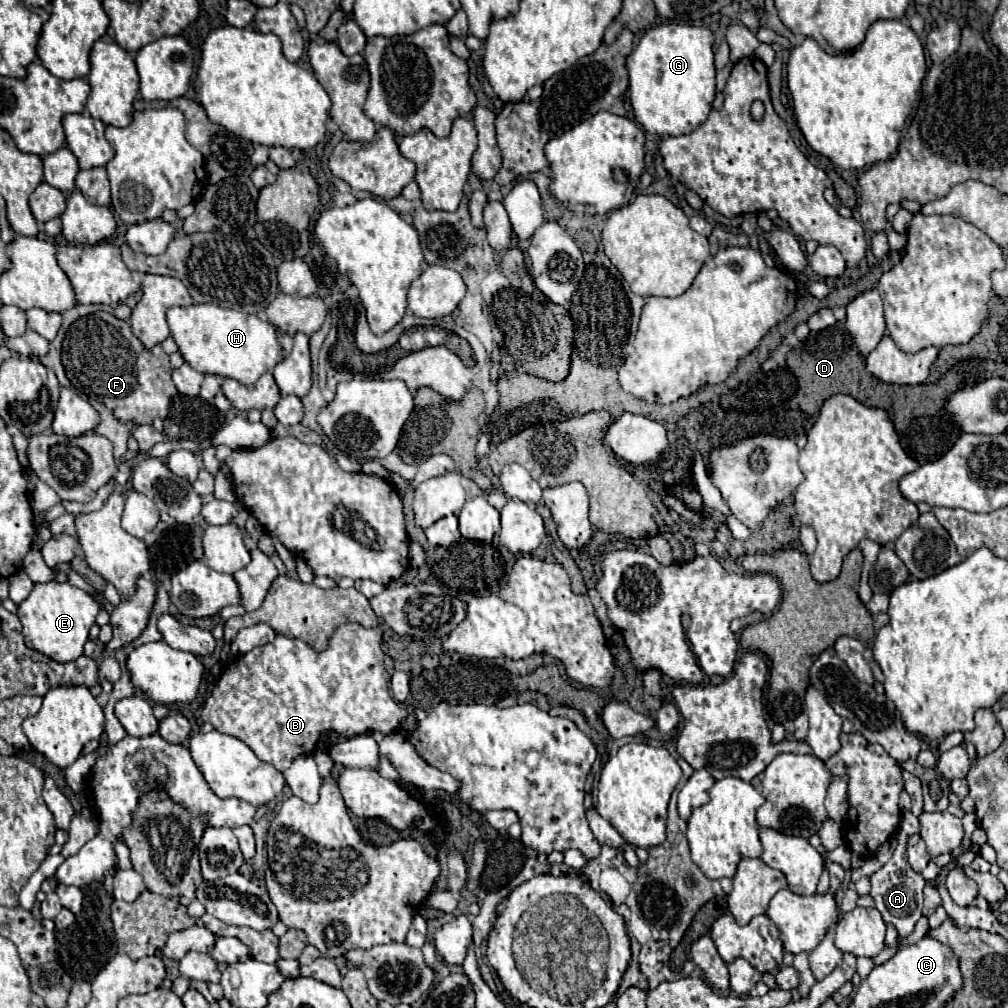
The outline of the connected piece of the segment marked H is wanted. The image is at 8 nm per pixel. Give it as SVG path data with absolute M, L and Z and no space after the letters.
M195 303L189 307L171 307L167 311L167 325L183 359L199 373L213 373L231 377L243 385L253 385L283 359L275 327L261 321L257 315Z

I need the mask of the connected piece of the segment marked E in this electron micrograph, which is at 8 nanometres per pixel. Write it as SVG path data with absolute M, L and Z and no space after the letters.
M37 583L31 595L17 605L17 617L23 627L25 645L57 663L69 663L83 655L83 645L89 637L91 625L99 613L99 603L79 587L69 583Z

